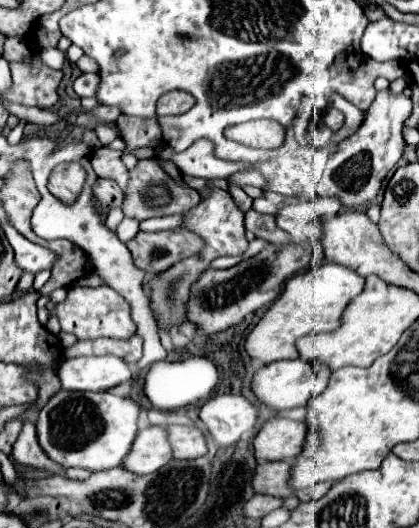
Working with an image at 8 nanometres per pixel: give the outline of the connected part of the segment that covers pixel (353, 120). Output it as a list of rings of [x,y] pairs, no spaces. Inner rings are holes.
[[[328,92],[328,104],[334,106],[334,108],[338,108],[340,112],[344,112],[344,116],[346,116],[344,128],[340,128],[340,130],[336,132],[336,140],[340,140],[340,138],[344,138],[344,136],[350,136],[350,134],[356,132],[358,126],[364,122],[364,114],[362,114],[358,108],[354,108],[348,100],[340,98],[336,92]]]

